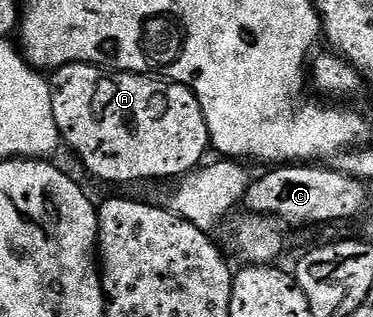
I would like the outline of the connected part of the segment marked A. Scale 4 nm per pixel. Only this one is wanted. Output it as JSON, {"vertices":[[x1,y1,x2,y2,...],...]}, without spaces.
{"vertices":[[71,63,56,68,50,86,54,121,60,130,63,146,69,147,80,158,81,165,104,183,136,183,139,179,175,180,197,170,205,162,204,154,209,154,208,126,202,105,198,105,192,90,181,83,151,75,113,73,102,67,91,67,88,63]]}

